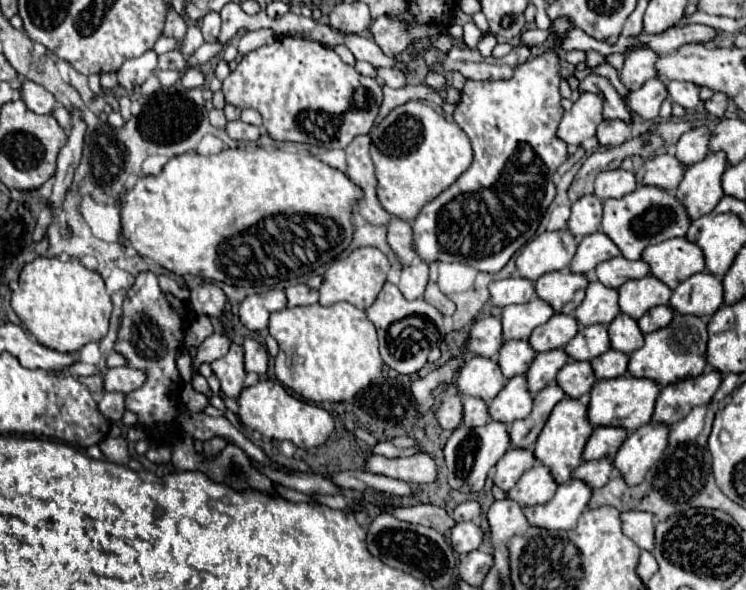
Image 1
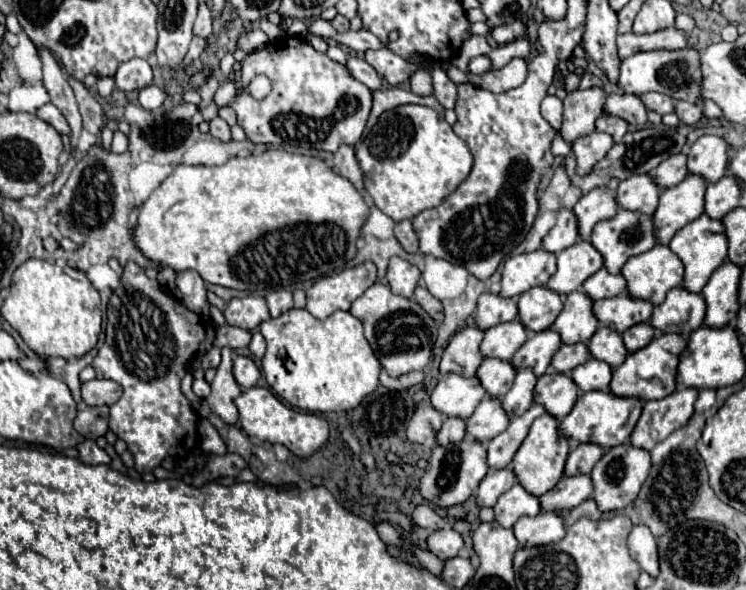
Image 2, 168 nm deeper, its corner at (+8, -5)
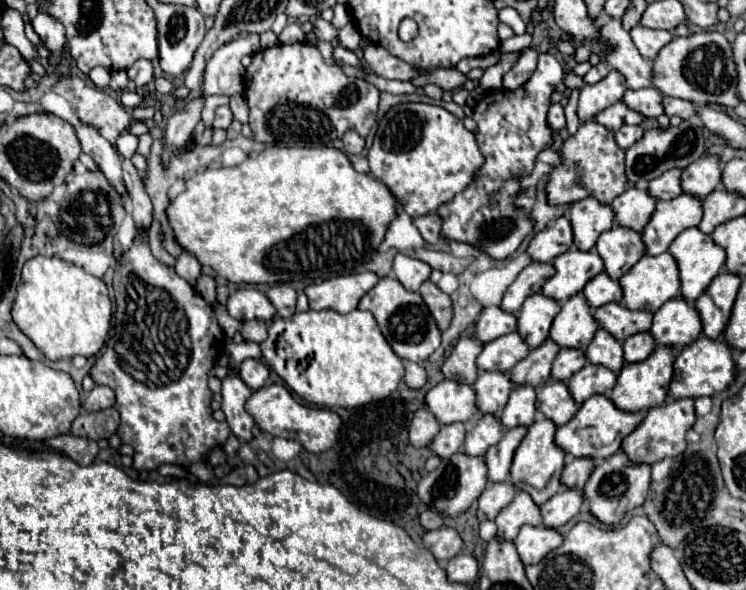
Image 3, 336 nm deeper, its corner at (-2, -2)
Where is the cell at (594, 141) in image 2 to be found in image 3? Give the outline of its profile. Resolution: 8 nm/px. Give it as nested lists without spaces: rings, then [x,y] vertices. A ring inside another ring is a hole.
[[[585,120],[575,136],[565,138],[559,154],[563,160],[549,172],[549,180],[545,184],[547,202],[551,206],[573,204],[587,196],[593,196],[601,204],[611,204],[611,200],[625,190],[625,150],[617,146],[615,134],[595,120]]]

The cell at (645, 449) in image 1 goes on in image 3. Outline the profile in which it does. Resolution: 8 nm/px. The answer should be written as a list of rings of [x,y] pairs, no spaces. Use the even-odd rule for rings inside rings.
[[[619,450],[615,456],[609,456],[607,460],[599,462],[595,470],[591,472],[587,484],[583,486],[583,498],[589,504],[589,512],[603,524],[619,524],[621,518],[641,506],[647,498],[651,484],[651,466],[649,464],[631,464],[627,456]]]

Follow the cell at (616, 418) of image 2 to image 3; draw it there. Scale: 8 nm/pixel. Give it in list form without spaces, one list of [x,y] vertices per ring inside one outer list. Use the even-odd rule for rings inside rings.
[[[591,396],[589,400],[585,400],[581,404],[581,408],[577,410],[577,414],[563,426],[557,428],[555,434],[555,444],[557,448],[561,448],[563,452],[575,456],[575,458],[591,458],[591,460],[603,460],[607,456],[613,456],[619,448],[625,436],[629,436],[637,426],[639,420],[643,420],[643,412],[623,412],[619,408],[615,408],[615,404],[605,398],[605,396]]]

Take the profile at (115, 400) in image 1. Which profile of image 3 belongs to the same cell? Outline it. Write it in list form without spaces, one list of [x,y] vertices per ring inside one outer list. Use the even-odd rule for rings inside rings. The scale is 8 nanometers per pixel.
[[[107,408],[101,412],[83,412],[73,420],[71,434],[89,438],[89,440],[101,440],[111,438],[119,426],[119,412],[115,408]]]

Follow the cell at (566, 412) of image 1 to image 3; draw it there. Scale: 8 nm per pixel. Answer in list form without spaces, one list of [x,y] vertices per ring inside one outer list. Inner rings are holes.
[[[543,418],[539,422],[535,420],[527,428],[525,438],[521,440],[521,444],[517,446],[517,450],[513,454],[511,482],[515,484],[515,488],[519,488],[523,492],[527,490],[531,494],[531,498],[535,500],[535,504],[539,504],[539,506],[561,490],[561,470],[565,466],[565,452],[553,444],[553,438],[555,438],[555,424],[547,418]]]

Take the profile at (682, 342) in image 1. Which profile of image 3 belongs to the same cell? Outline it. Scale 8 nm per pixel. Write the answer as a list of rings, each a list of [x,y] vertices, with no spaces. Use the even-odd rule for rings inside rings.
[[[659,346],[647,360],[623,366],[611,392],[611,400],[615,400],[615,404],[619,404],[619,408],[623,408],[625,412],[645,412],[649,408],[661,406],[667,398],[667,388],[673,376],[673,360],[673,350],[667,346]]]

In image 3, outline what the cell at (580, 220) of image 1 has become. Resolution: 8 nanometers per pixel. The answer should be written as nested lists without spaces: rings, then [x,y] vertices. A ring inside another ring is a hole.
[[[565,216],[557,218],[555,226],[545,228],[535,234],[531,240],[527,254],[535,262],[553,262],[555,256],[573,248],[573,230]]]

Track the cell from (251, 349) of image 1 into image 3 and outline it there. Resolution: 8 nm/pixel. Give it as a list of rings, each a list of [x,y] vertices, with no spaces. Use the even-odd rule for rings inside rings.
[[[245,360],[241,366],[239,366],[239,376],[241,380],[251,388],[251,390],[259,390],[261,386],[267,384],[267,378],[269,378],[269,370],[263,362],[259,360]]]

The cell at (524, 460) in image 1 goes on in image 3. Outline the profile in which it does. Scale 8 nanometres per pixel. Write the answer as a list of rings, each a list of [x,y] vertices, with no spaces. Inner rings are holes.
[[[489,482],[483,494],[479,496],[477,518],[479,520],[495,520],[497,514],[511,504],[515,496],[515,486],[511,482]]]

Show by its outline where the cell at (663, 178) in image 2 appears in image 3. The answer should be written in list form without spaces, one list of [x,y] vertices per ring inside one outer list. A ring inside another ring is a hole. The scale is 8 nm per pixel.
[[[673,168],[673,170],[667,170],[663,176],[655,178],[649,182],[649,196],[653,196],[655,200],[671,200],[671,198],[677,198],[683,190],[681,190],[681,184],[679,184],[679,174],[681,170]]]

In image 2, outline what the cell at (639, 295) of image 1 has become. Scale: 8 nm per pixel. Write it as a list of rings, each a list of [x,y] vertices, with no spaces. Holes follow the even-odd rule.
[[[615,295],[609,299],[599,299],[593,305],[595,317],[605,325],[611,327],[617,333],[623,333],[625,329],[645,323],[651,319],[653,303],[647,299],[635,299],[631,295]]]

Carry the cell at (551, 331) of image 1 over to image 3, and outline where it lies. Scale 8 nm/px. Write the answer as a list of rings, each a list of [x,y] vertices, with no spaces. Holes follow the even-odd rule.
[[[545,340],[539,348],[531,350],[527,358],[523,358],[509,374],[509,380],[519,384],[531,384],[533,388],[541,388],[551,378],[551,366],[559,352],[559,346],[553,340]]]

